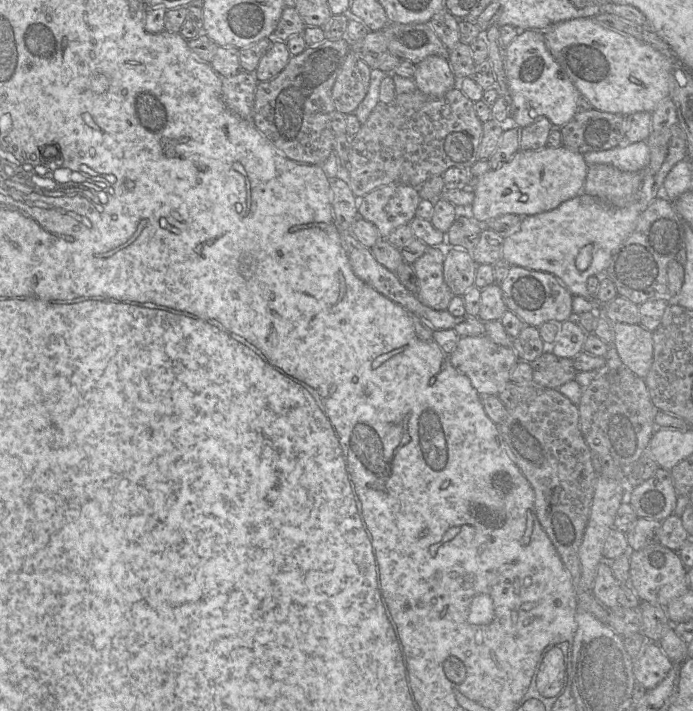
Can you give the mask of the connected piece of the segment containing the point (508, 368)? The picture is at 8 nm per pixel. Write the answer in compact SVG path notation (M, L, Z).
M486 335L460 337L449 359L454 368L470 380L479 395L499 394L510 382L511 372L519 361L512 346L498 345Z

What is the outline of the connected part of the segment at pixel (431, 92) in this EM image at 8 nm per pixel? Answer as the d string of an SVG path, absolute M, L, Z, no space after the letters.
M428 56L416 66L413 80L417 90L429 98L441 98L455 87L456 77L448 59Z

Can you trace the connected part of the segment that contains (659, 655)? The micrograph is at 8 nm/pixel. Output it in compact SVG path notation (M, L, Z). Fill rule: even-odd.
M649 641L641 657L633 660L633 672L636 681L651 690L668 676L673 665L659 644Z

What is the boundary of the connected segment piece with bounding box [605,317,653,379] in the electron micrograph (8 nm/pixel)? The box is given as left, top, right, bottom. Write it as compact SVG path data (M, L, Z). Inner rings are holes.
M605 318L614 331L614 347L625 367L644 379L653 362L652 332L641 324L613 322Z

